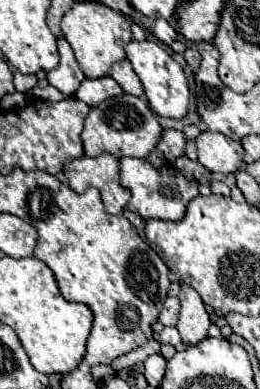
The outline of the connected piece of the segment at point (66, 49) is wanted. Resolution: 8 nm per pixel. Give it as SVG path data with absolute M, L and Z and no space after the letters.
M57 37L57 47L59 47L61 59L59 59L59 65L47 73L47 81L49 81L49 85L57 87L63 95L71 97L71 95L75 95L75 91L81 85L81 81L85 79L85 75L79 69L73 49L65 37Z

